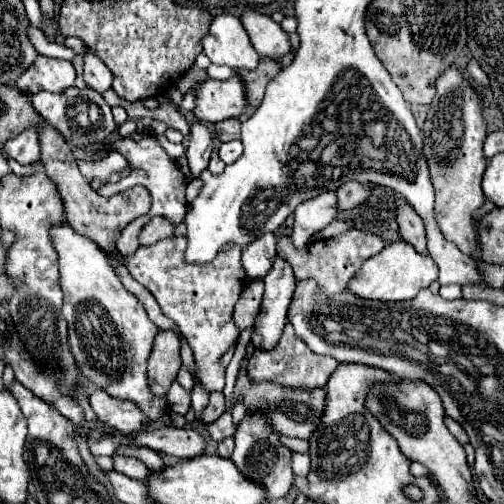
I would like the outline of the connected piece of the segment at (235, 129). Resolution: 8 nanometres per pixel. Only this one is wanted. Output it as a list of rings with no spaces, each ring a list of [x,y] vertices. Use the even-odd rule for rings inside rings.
[[[230,118],[220,124],[214,124],[214,130],[220,138],[220,142],[230,142],[230,140],[240,140],[240,120]]]

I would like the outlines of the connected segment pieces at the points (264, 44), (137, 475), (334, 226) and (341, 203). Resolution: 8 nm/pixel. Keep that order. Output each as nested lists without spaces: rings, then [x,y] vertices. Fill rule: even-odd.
[[[244,10],[240,14],[240,22],[260,56],[280,60],[284,54],[290,52],[288,34],[270,16],[256,10]]]
[[[112,456],[114,460],[114,470],[128,476],[128,478],[134,478],[134,480],[146,480],[150,478],[150,470],[136,458],[126,458],[126,456]]]
[[[336,220],[319,233],[318,240],[329,239],[352,229],[353,221]]]
[[[348,182],[346,186],[336,190],[338,196],[338,212],[348,210],[348,208],[356,208],[362,202],[368,200],[368,196],[372,194],[372,190],[360,182]]]

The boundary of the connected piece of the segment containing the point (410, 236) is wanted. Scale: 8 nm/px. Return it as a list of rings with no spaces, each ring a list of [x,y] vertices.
[[[396,200],[396,210],[398,210],[396,218],[402,240],[412,244],[416,250],[420,250],[418,254],[428,256],[430,252],[426,250],[426,228],[422,218],[418,218],[418,214],[412,210],[412,206],[406,200]]]

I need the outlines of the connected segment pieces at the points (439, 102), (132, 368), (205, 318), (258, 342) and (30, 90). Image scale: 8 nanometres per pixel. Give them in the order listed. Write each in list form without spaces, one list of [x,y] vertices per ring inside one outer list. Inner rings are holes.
[[[450,66],[436,82],[436,96],[432,104],[428,106],[428,116],[424,122],[424,156],[428,158],[432,184],[436,188],[436,206],[434,206],[434,218],[438,222],[438,228],[442,230],[442,236],[448,242],[454,242],[464,254],[474,254],[476,250],[476,222],[472,220],[472,212],[482,206],[486,200],[482,194],[482,174],[486,170],[486,156],[482,152],[488,128],[484,120],[484,106],[482,106],[482,94],[478,94],[468,80],[460,74],[458,66]]]
[[[68,222],[54,226],[50,240],[58,252],[60,288],[64,292],[62,314],[68,320],[70,350],[82,374],[110,396],[134,400],[150,420],[158,420],[168,410],[168,402],[154,398],[146,380],[146,362],[158,326],[150,322],[136,296],[122,286],[96,242],[78,234]]]
[[[166,238],[152,246],[140,246],[134,254],[124,258],[130,276],[152,292],[162,312],[172,318],[194,352],[194,378],[200,380],[208,392],[222,392],[224,388],[224,366],[220,364],[222,354],[238,338],[238,328],[232,322],[232,308],[240,296],[244,284],[244,270],[240,264],[242,250],[238,246],[218,254],[210,264],[186,264],[182,252],[186,238]]]
[[[274,258],[274,268],[264,278],[264,298],[260,312],[254,320],[254,332],[250,342],[258,350],[272,350],[282,336],[286,324],[286,310],[292,300],[296,278],[286,260]]]
[[[38,56],[36,62],[18,78],[16,86],[26,94],[36,94],[38,90],[56,94],[74,86],[74,78],[76,70],[72,62]]]

